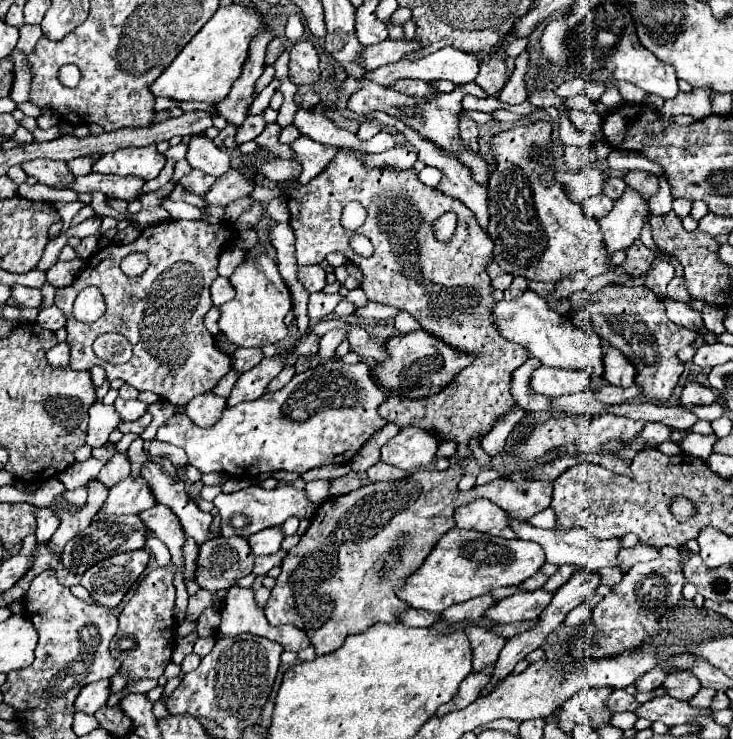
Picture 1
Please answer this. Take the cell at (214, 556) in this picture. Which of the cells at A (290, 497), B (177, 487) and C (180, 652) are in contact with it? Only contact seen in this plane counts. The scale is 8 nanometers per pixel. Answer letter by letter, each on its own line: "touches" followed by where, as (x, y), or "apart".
A: touches (233, 535)
B: touches (206, 540)
C: apart

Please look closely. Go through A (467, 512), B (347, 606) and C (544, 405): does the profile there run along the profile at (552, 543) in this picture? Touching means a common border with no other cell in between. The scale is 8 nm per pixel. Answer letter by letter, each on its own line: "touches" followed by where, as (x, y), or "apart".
A: touches (512, 527)
B: touches (516, 518)
C: apart

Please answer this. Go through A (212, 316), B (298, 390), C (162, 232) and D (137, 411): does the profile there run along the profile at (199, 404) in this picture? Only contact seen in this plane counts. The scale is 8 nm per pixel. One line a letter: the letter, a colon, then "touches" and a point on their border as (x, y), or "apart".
A: apart
B: touches (202, 426)
C: touches (197, 395)
D: apart

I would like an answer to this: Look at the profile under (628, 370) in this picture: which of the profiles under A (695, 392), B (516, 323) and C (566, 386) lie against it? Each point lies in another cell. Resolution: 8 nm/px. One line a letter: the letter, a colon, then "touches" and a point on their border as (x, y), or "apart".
A: apart
B: touches (603, 366)
C: apart

